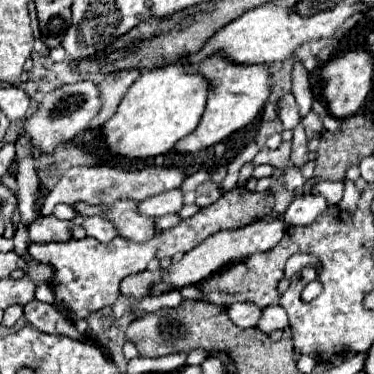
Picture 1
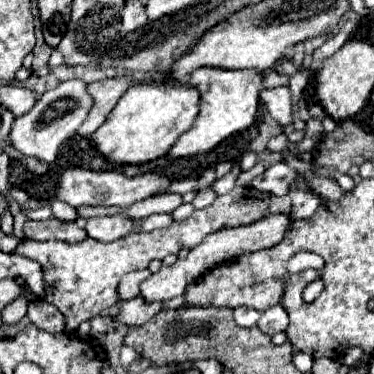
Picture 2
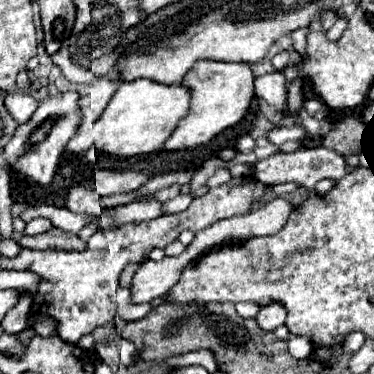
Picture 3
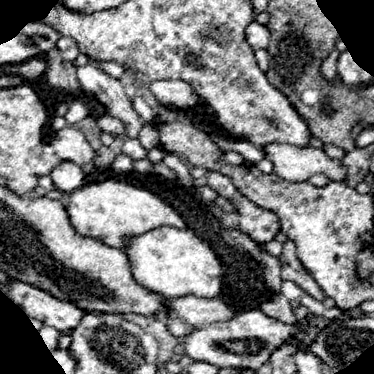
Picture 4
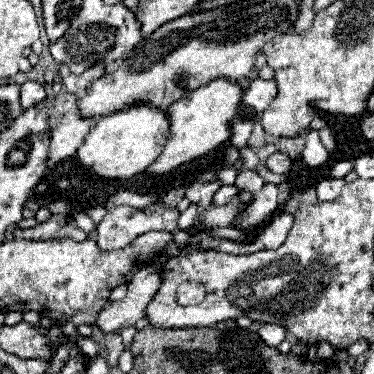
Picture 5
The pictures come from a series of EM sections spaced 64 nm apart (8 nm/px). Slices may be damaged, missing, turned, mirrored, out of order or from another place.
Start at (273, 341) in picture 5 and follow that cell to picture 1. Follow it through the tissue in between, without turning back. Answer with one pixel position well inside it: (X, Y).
(274, 318)

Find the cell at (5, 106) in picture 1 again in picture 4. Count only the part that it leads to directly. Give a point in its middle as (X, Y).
(203, 373)

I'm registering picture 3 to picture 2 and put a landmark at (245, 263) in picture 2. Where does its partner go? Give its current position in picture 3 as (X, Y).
(245, 253)

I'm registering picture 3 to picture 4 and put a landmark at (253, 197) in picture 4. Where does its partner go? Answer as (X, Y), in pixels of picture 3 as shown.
(141, 225)

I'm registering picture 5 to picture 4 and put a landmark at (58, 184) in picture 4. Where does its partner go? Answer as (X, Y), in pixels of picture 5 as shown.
(263, 83)

